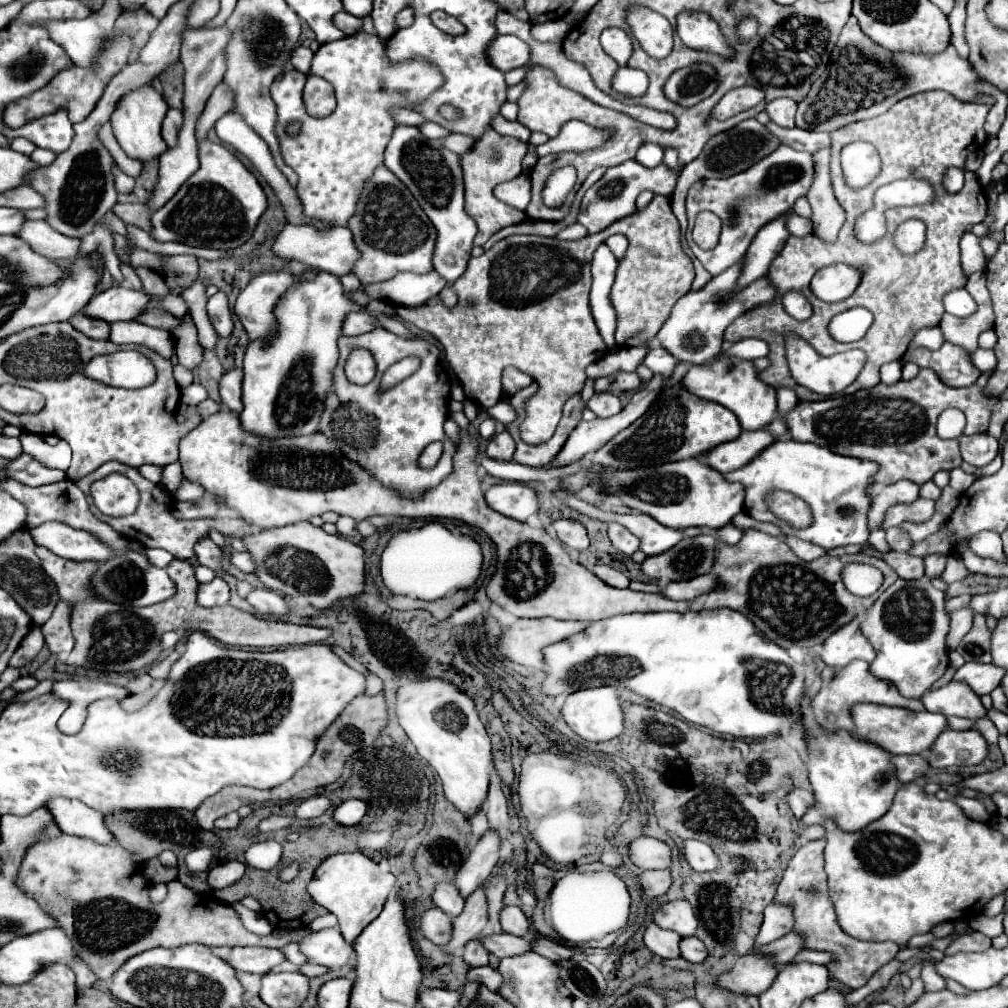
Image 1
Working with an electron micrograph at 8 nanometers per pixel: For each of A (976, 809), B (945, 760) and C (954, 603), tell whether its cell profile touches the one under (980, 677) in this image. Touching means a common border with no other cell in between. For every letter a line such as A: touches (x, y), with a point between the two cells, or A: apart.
A: apart
B: apart
C: apart

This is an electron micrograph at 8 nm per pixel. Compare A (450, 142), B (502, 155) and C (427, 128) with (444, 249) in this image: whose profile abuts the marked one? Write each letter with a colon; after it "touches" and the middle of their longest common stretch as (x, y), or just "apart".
A: touches (449, 149)
B: touches (463, 201)
C: touches (425, 135)

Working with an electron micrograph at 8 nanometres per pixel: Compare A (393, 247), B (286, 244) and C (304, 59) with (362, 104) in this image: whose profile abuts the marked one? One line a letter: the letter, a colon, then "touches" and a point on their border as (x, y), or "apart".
A: touches (359, 192)
B: touches (337, 225)
C: touches (311, 62)

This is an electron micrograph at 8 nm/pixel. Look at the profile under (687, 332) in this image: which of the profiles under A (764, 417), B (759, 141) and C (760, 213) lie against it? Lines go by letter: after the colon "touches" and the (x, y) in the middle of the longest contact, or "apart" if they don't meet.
A: touches (704, 363)
B: touches (702, 286)
C: touches (728, 267)

